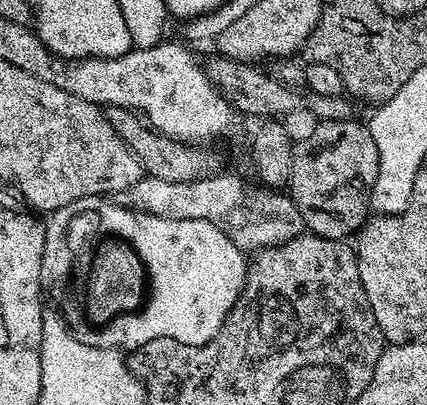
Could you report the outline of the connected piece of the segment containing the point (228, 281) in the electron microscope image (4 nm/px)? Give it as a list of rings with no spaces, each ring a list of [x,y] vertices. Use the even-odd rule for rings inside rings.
[[[143,214],[144,245],[135,246],[136,253],[144,264],[147,273],[147,297],[139,311],[123,313],[109,325],[79,330],[82,343],[90,347],[106,347],[131,351],[150,343],[150,339],[174,339],[187,345],[204,345],[212,341],[214,335],[224,325],[228,313],[240,298],[240,289],[244,286],[246,257],[214,223],[202,219],[162,219],[158,215]]]

